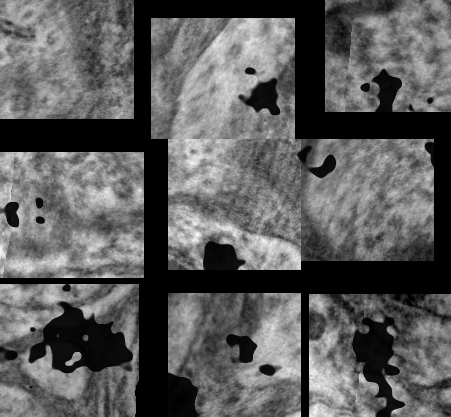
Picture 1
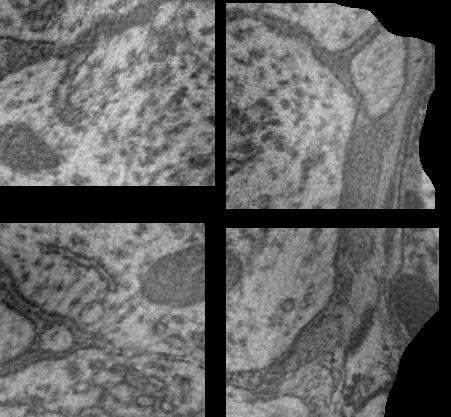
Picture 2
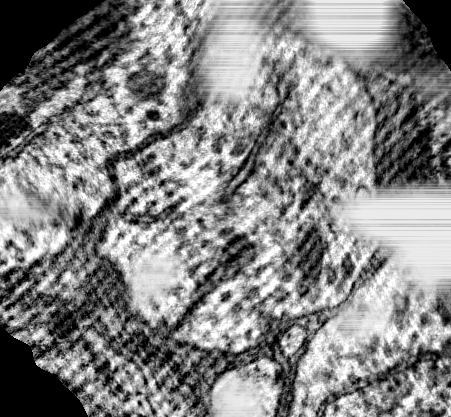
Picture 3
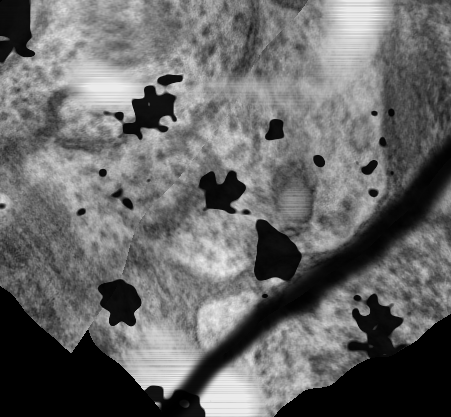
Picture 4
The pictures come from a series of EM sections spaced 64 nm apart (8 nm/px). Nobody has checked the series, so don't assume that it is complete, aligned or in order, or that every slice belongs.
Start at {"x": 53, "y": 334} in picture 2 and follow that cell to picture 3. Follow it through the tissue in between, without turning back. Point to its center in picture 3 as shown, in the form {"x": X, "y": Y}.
{"x": 291, "y": 340}

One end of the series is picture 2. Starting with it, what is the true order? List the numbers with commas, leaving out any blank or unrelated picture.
2, 1, 4, 3

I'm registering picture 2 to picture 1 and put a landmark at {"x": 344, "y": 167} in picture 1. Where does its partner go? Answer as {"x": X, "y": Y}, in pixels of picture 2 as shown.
{"x": 318, "y": 126}

